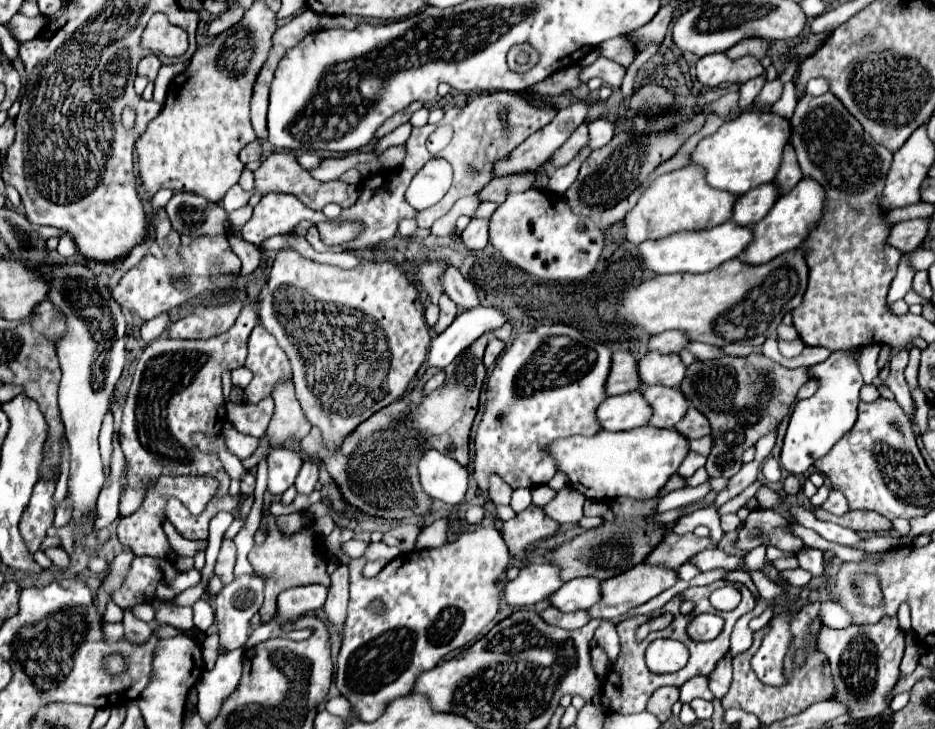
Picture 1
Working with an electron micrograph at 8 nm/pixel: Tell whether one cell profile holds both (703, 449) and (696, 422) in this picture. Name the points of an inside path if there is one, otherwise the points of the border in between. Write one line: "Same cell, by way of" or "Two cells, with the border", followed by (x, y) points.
Two cells, with the border (689, 440), (696, 440), (707, 436), (711, 436)

